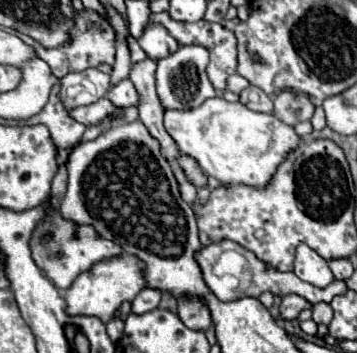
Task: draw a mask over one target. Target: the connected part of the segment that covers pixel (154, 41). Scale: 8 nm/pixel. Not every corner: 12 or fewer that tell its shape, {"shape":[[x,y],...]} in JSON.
{"shape":[[147,23],[139,41],[153,61],[179,45],[159,23]]}

